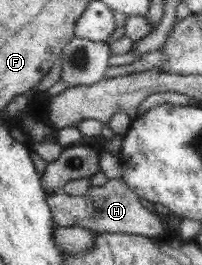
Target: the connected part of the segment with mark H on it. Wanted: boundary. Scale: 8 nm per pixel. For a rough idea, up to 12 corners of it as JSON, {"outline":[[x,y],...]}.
{"outline":[[122,179],[46,198],[56,226],[163,240]]}

